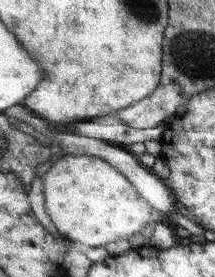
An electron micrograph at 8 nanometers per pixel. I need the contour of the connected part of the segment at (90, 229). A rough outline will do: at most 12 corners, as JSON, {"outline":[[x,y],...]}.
{"outline":[[97,156],[43,175],[46,212],[82,249],[128,239],[153,207]]}

